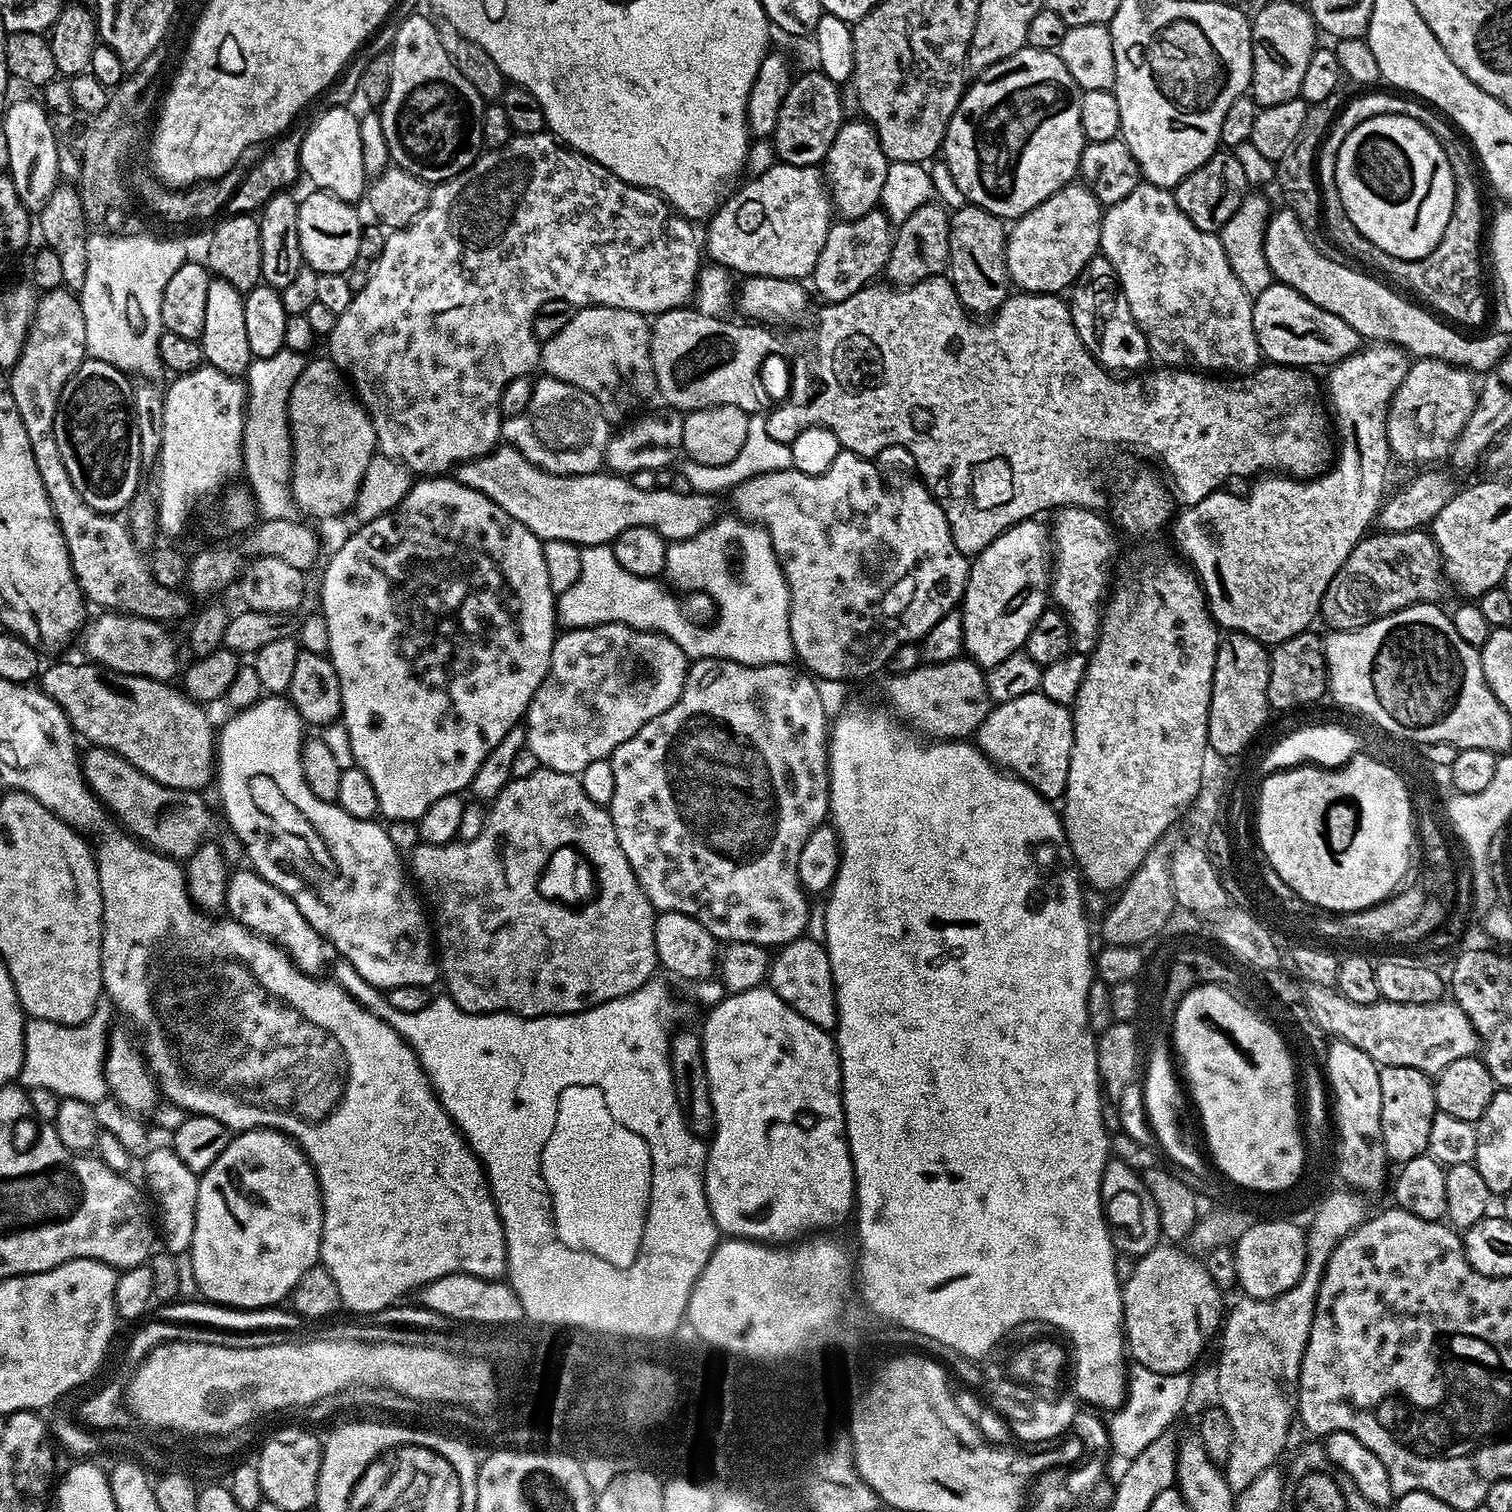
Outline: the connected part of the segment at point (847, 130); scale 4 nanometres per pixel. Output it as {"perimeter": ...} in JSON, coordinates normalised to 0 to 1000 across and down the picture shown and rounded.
{"perimeter":[[[567,78],[559,81],[554,86],[554,91],[552,91],[552,97],[549,97],[544,109],[544,116],[550,130],[551,138],[560,146],[570,144],[570,142],[580,140],[588,108],[581,89],[573,79]]]}

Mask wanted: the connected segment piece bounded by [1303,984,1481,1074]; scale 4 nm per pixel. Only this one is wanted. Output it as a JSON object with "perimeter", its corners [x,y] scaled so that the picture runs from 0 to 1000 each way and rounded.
{"perimeter":[[[865,651],[862,654],[862,664],[869,676],[879,686],[898,692],[911,705],[933,705],[949,710],[956,708],[964,700],[976,698],[979,695],[979,688],[972,673],[962,663],[933,664],[913,661],[908,664],[893,663],[883,653],[878,651]]]}

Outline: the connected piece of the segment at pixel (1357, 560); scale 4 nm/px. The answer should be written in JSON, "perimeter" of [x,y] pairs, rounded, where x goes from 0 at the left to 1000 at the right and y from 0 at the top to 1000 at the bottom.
{"perimeter":[[[944,351],[919,352],[907,354],[903,354],[902,356],[898,358],[898,361],[896,361],[893,369],[890,369],[888,377],[885,377],[885,380],[882,380],[882,382],[874,396],[872,409],[876,410],[879,413],[878,414],[879,416],[885,418],[895,418],[897,415],[900,415],[911,409],[918,407],[920,405],[931,402],[933,399],[954,397],[956,382],[954,378],[951,361]]]}

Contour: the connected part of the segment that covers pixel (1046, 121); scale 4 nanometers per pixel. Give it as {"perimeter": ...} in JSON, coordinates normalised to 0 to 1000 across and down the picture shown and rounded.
{"perimeter":[[[679,30],[671,36],[668,36],[668,38],[663,38],[663,41],[655,44],[651,48],[647,48],[645,52],[646,54],[644,56],[642,54],[638,58],[638,64],[635,65],[631,75],[628,78],[623,96],[623,106],[628,110],[628,115],[630,116],[633,124],[636,126],[636,128],[638,129],[640,134],[646,135],[647,138],[651,138],[653,140],[661,143],[665,147],[671,147],[681,139],[684,139],[684,136],[692,134],[692,131],[694,131],[698,127],[702,126],[706,122],[710,121],[712,118],[716,99],[718,95],[716,81],[714,80],[716,78],[714,62],[716,60],[710,54],[710,52],[708,52],[708,46],[705,46],[700,36]]]}

